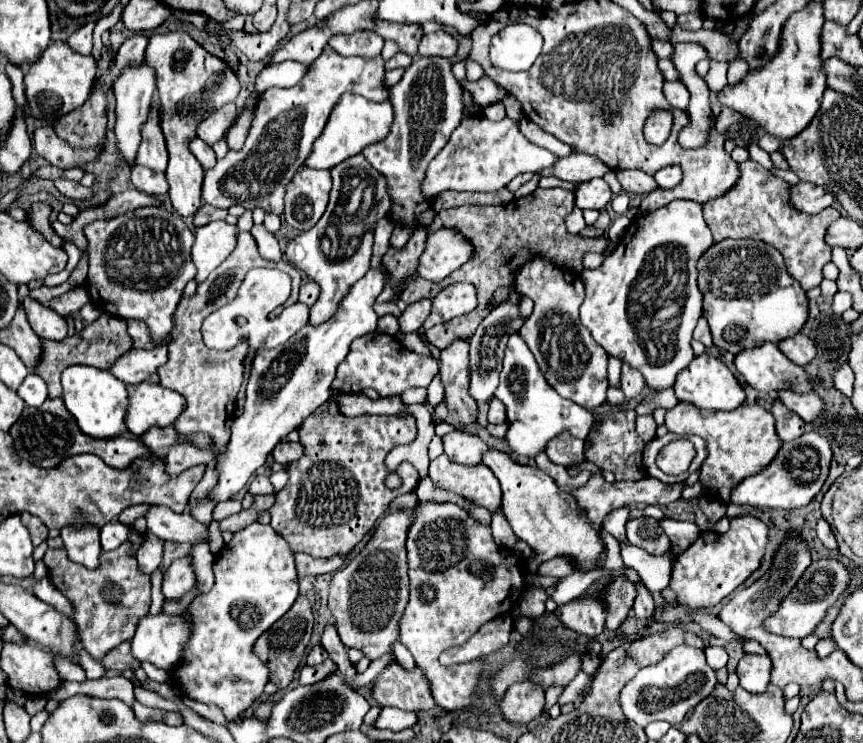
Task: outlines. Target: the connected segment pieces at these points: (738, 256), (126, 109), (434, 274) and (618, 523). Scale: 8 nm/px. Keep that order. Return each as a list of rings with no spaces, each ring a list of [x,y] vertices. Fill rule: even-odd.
[[[726,239],[718,245],[712,245],[704,259],[700,259],[700,291],[704,295],[704,317],[710,323],[714,345],[732,355],[738,355],[744,349],[754,349],[764,343],[778,343],[796,335],[808,319],[808,297],[800,283],[788,275],[784,257],[772,245],[756,239]]]
[[[146,63],[130,65],[130,67],[122,69],[120,77],[114,83],[114,93],[116,93],[116,103],[118,103],[116,105],[116,115],[118,115],[116,139],[118,139],[118,151],[120,151],[124,163],[130,163],[132,159],[136,159],[136,151],[140,145],[140,129],[148,117],[148,109],[150,109],[154,91],[156,91],[156,73]]]
[[[440,229],[428,235],[426,249],[420,257],[418,275],[438,283],[470,261],[472,255],[474,245],[458,229]]]
[[[620,507],[620,509],[614,509],[612,513],[608,513],[602,529],[608,531],[610,535],[614,535],[618,541],[626,541],[626,533],[624,533],[626,521],[628,521],[628,509]]]

